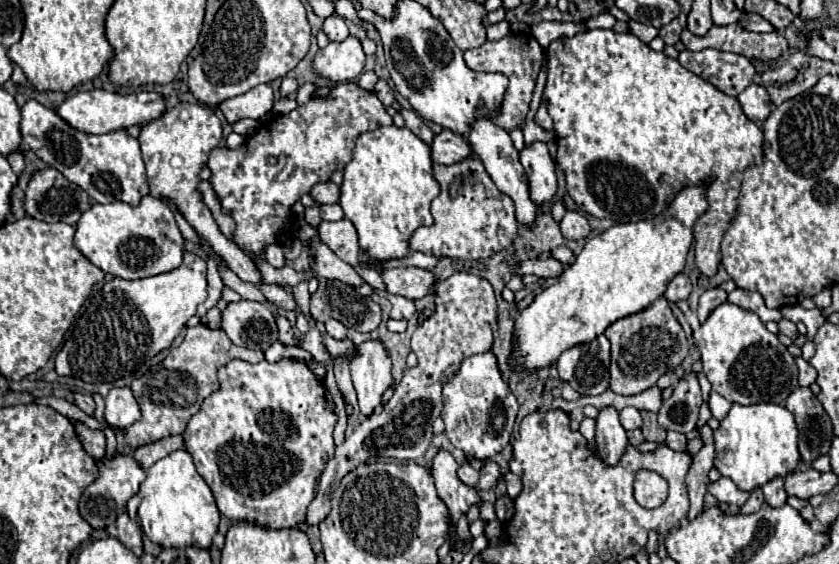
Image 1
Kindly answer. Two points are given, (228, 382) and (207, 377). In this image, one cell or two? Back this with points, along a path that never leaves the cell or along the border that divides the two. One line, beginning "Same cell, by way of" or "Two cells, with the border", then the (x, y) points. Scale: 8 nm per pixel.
Two cells, with the border (194, 415), (201, 410), (204, 400), (219, 388), (218, 370), (220, 366), (227, 365), (233, 359), (242, 359), (252, 364), (262, 361)

